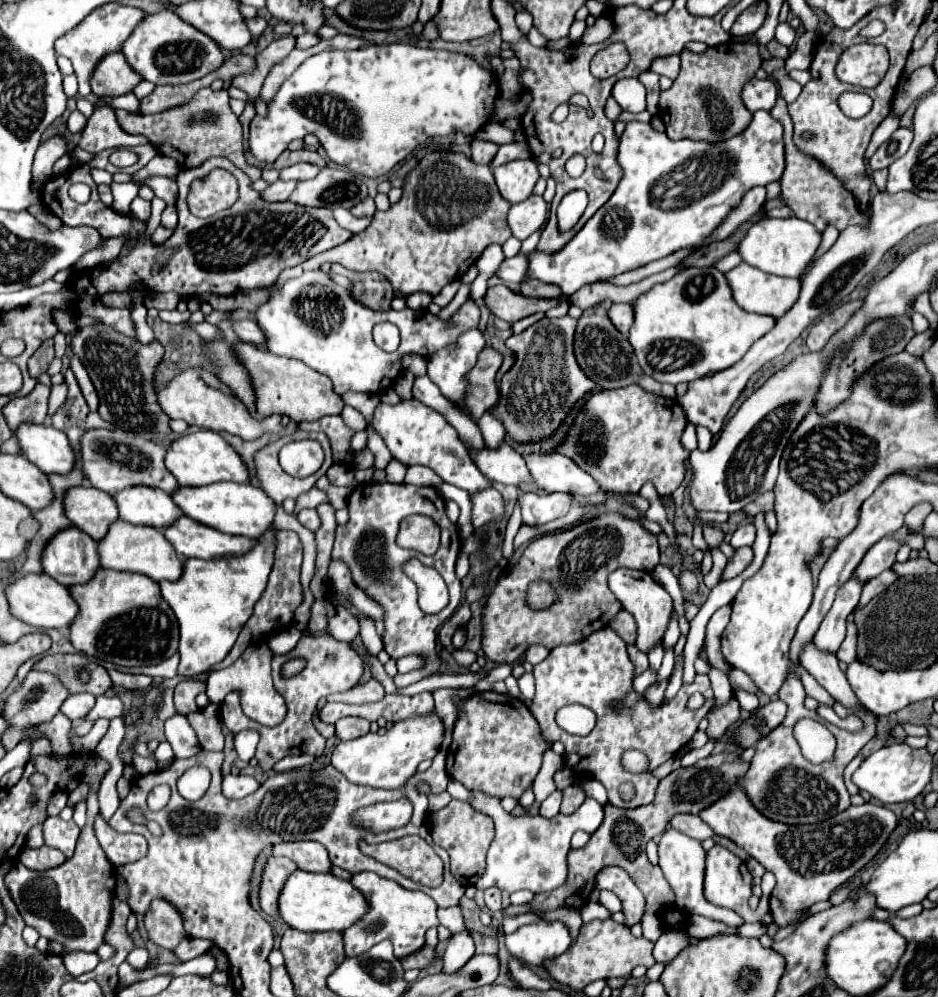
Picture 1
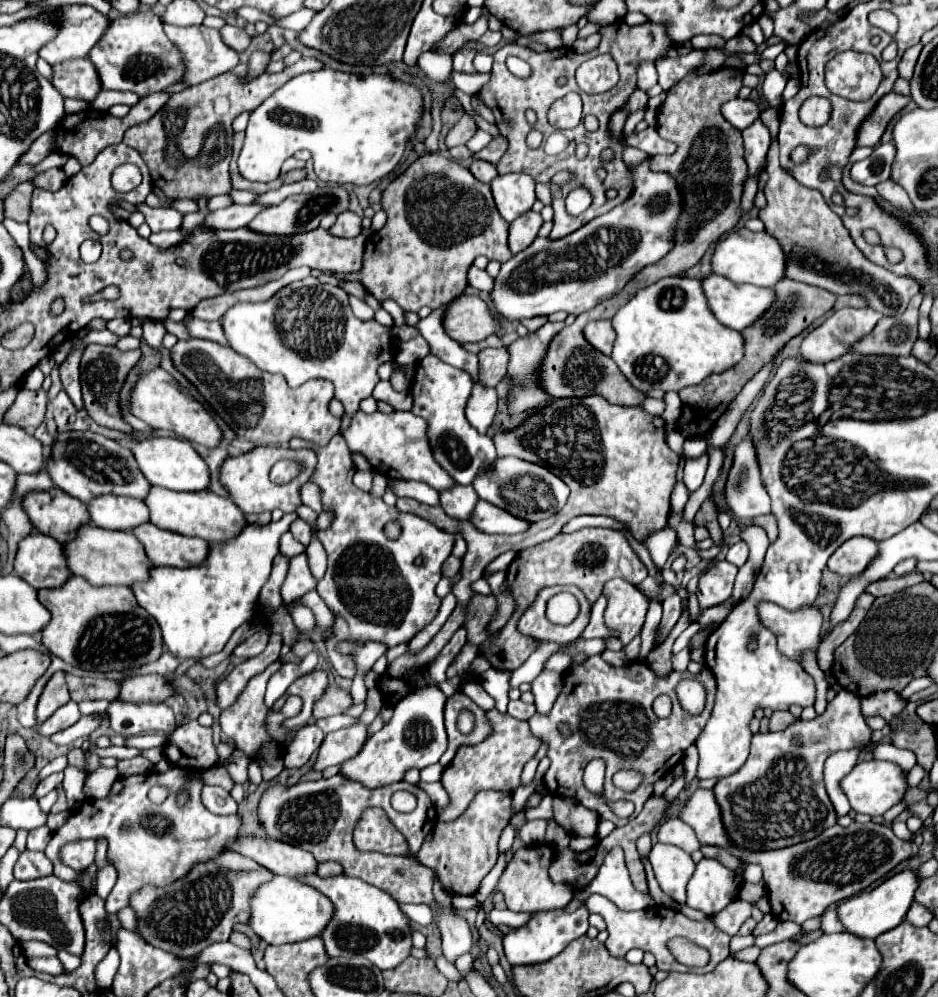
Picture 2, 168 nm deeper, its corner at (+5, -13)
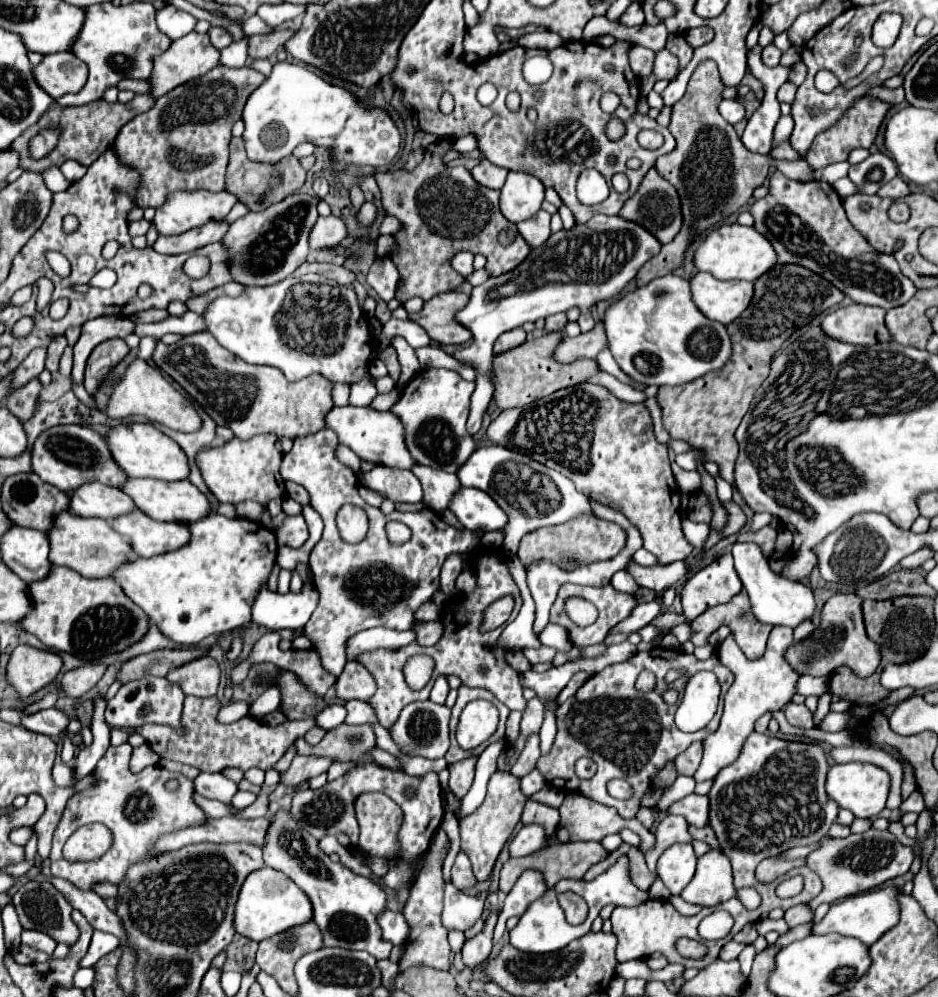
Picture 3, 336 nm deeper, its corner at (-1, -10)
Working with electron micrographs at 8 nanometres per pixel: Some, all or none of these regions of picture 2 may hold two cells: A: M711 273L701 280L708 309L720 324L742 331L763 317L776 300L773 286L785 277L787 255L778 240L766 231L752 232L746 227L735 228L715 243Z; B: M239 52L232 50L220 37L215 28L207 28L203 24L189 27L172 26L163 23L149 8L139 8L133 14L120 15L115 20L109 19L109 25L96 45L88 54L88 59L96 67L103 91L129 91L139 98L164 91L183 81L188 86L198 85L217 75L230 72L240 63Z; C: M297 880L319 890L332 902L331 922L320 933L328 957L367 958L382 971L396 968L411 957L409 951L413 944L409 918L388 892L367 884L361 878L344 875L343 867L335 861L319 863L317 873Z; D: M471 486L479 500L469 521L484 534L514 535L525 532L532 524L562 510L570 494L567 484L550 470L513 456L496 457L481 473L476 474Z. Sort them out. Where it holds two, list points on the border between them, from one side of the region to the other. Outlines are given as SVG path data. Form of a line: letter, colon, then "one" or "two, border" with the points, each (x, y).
A: two, border (711, 273), (722, 275), (736, 283), (751, 283), (772, 289)
B: two, border (163, 23), (163, 32), (180, 54), (184, 68), (183, 80)
C: two, border (316, 873), (320, 876), (342, 873)
D: two, border (479, 499), (505, 509), (514, 516), (524, 519), (530, 525)

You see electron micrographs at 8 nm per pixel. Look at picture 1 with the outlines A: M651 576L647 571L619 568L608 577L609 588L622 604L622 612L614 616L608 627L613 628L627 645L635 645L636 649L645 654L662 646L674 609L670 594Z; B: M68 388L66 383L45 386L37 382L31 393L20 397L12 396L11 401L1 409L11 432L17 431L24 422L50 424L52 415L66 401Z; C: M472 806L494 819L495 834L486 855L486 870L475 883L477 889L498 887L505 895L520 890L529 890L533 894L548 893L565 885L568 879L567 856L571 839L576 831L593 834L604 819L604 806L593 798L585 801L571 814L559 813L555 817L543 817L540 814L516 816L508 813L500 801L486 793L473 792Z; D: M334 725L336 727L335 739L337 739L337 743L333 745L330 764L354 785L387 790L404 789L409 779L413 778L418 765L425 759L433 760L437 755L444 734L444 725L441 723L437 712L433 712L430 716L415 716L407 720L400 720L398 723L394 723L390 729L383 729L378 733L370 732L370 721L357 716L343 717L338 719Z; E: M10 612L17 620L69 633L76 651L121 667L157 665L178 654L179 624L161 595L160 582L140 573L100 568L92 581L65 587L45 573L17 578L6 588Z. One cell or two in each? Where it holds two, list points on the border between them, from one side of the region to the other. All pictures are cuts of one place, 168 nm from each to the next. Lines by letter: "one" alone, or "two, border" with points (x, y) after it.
A: two, border (622, 610), (629, 612), (636, 623), (635, 644)
B: two, border (50, 387), (47, 405), (45, 422)
C: one
D: two, border (369, 732), (356, 738), (337, 741)
E: two, border (69, 587), (68, 591), (78, 605), (77, 614), (69, 626), (69, 632)

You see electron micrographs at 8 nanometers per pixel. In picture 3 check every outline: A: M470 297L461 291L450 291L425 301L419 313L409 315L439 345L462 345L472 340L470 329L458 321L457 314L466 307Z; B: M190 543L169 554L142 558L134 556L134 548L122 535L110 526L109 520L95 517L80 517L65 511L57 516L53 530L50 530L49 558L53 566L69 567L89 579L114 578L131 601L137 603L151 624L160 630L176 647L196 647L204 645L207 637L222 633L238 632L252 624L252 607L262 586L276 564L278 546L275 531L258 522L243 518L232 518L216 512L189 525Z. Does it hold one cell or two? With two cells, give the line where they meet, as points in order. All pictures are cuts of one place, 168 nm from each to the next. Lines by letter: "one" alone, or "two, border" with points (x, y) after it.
A: one
B: two, border (134, 556), (121, 565), (113, 573), (113, 577)

